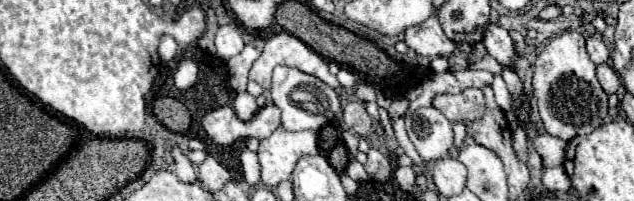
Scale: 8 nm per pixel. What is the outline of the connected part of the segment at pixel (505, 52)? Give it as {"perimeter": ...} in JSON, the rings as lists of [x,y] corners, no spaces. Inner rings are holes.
{"perimeter":[[[489,22],[485,26],[485,32],[483,32],[483,46],[487,48],[487,52],[497,60],[501,62],[503,66],[507,66],[511,62],[511,56],[515,54],[513,50],[513,40],[509,36],[509,32],[499,26],[497,22]]]}

